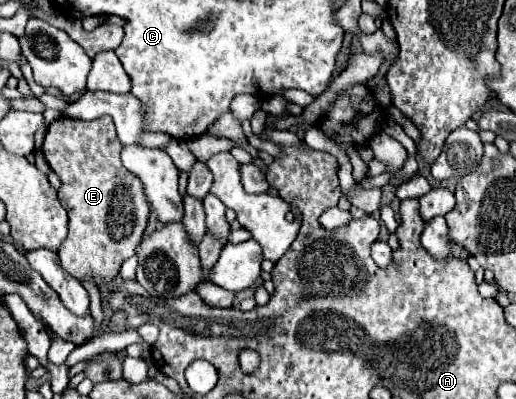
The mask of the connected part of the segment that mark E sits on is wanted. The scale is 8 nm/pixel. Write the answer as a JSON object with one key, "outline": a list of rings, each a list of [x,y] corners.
{"outline":[[[101,116],[91,122],[57,118],[47,126],[47,134],[43,140],[43,154],[49,166],[61,178],[59,200],[69,214],[69,234],[63,240],[61,248],[57,250],[59,262],[79,282],[89,278],[97,288],[111,282],[119,274],[121,264],[135,254],[135,248],[141,242],[141,236],[147,226],[147,216],[149,216],[149,206],[143,196],[143,184],[121,164],[119,160],[121,148],[123,146],[117,140],[113,120],[109,120],[109,116]]]}

